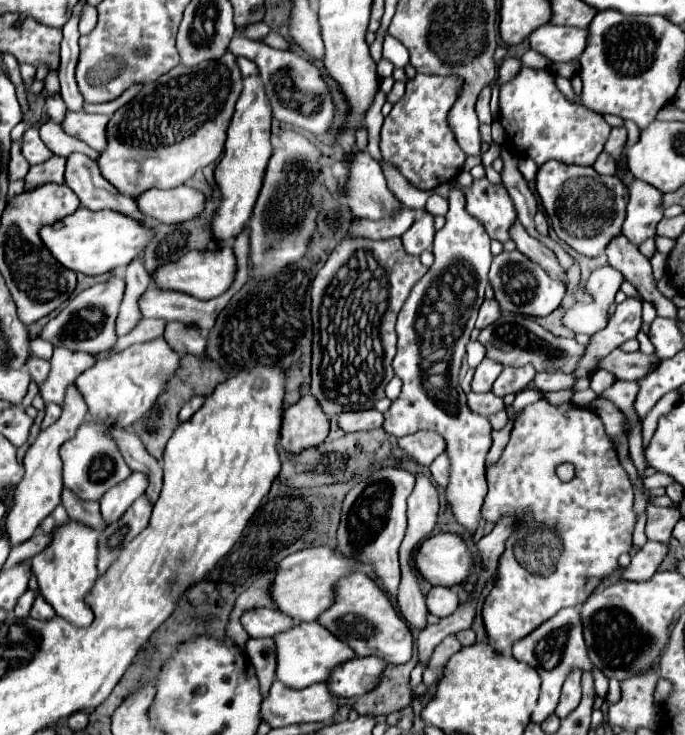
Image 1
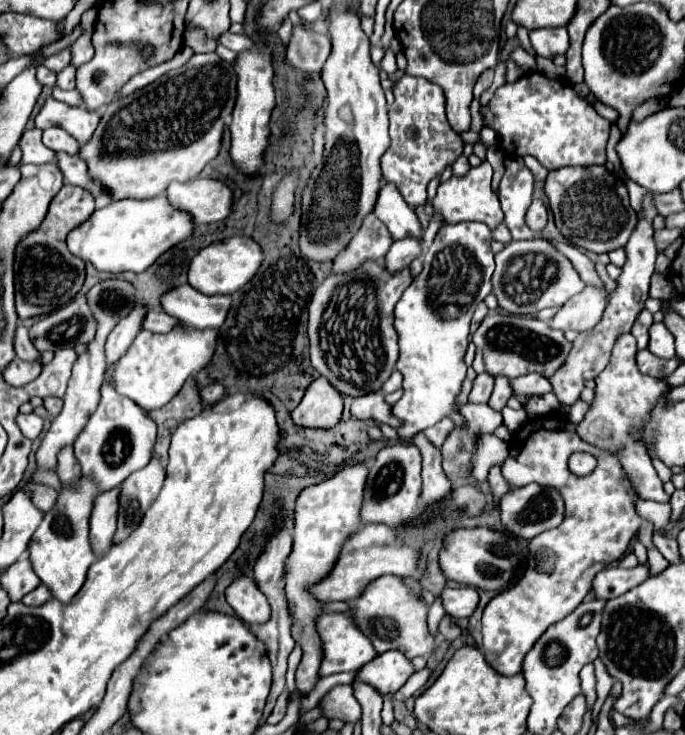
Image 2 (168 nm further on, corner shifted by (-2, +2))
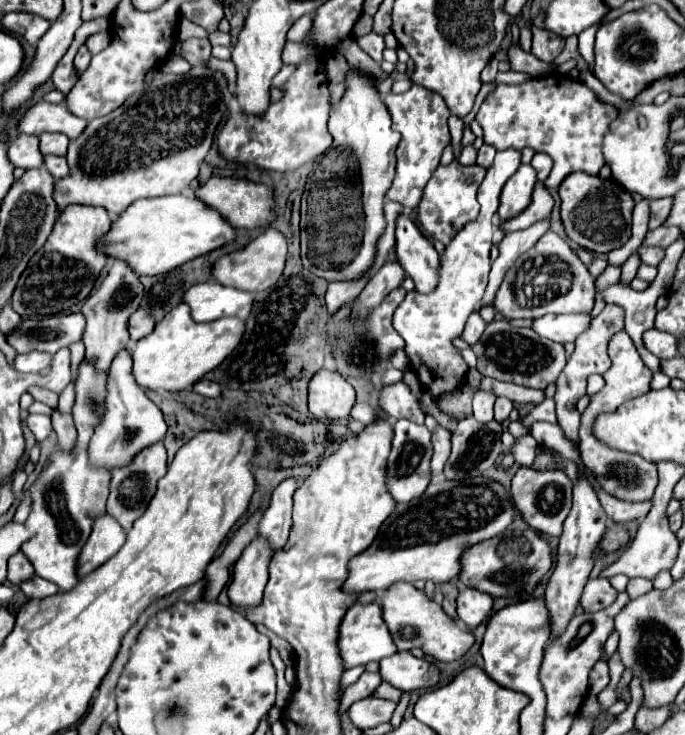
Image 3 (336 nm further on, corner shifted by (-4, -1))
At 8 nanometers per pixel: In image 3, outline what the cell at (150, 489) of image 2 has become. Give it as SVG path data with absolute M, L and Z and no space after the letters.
M156 442L144 450L140 450L130 462L128 466L122 468L114 468L112 470L112 482L110 482L110 498L108 498L108 514L124 528L128 530L132 526L132 522L144 514L144 510L148 508L148 502L152 500L154 492L156 492L156 482L166 474L166 448L162 442Z

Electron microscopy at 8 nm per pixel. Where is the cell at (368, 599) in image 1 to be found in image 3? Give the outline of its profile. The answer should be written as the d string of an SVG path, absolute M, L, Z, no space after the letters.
M408 582L394 584L384 598L380 600L384 610L384 622L398 646L398 650L410 650L414 646L422 648L426 656L432 656L438 662L452 662L462 658L470 646L474 644L474 634L460 626L458 620L450 618L442 606L438 606L434 600L430 600L422 590L414 588Z

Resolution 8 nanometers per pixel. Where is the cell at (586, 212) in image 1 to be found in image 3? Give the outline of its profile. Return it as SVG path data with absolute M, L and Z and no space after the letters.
M572 172L560 184L560 198L566 234L578 246L596 254L608 254L630 238L634 200L630 192L620 188L614 180L602 180L600 176L590 176L586 172Z

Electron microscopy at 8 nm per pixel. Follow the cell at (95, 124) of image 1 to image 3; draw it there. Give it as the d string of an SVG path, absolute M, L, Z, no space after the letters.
M36 102L24 110L16 128L22 134L40 136L42 132L62 132L68 138L74 138L84 130L84 124L84 120L72 116L72 112L68 112L62 104Z

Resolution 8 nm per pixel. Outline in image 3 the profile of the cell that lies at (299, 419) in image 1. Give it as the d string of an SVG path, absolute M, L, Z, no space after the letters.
M318 370L310 380L308 408L316 418L348 418L356 392L350 382L334 370Z

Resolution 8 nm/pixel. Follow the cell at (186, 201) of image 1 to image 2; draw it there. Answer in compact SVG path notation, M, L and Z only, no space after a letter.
M192 179L186 183L170 183L166 189L166 197L174 209L188 213L194 223L214 223L224 219L230 213L232 203L232 191L218 179Z

